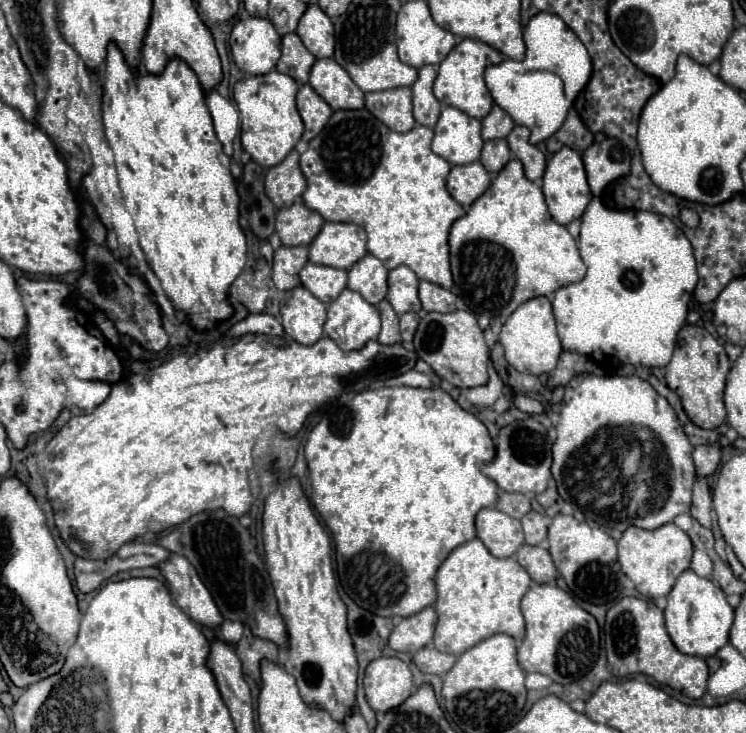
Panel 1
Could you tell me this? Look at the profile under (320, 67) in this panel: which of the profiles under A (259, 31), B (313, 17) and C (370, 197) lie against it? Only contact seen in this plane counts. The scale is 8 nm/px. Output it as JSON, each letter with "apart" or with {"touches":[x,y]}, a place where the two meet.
{"A":"apart","B":{"touches":[324,57]},"C":{"touches":[348,109]}}

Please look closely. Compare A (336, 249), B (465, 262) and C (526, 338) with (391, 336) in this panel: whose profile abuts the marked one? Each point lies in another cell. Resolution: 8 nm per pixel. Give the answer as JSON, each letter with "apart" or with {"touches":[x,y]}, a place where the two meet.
{"A":"apart","B":"apart","C":"apart"}

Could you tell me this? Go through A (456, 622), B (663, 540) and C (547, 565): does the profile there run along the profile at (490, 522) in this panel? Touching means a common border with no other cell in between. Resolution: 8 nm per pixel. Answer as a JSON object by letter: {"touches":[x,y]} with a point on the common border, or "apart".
{"A":{"touches":[489,550]},"B":"apart","C":{"touches":[517,549]}}

